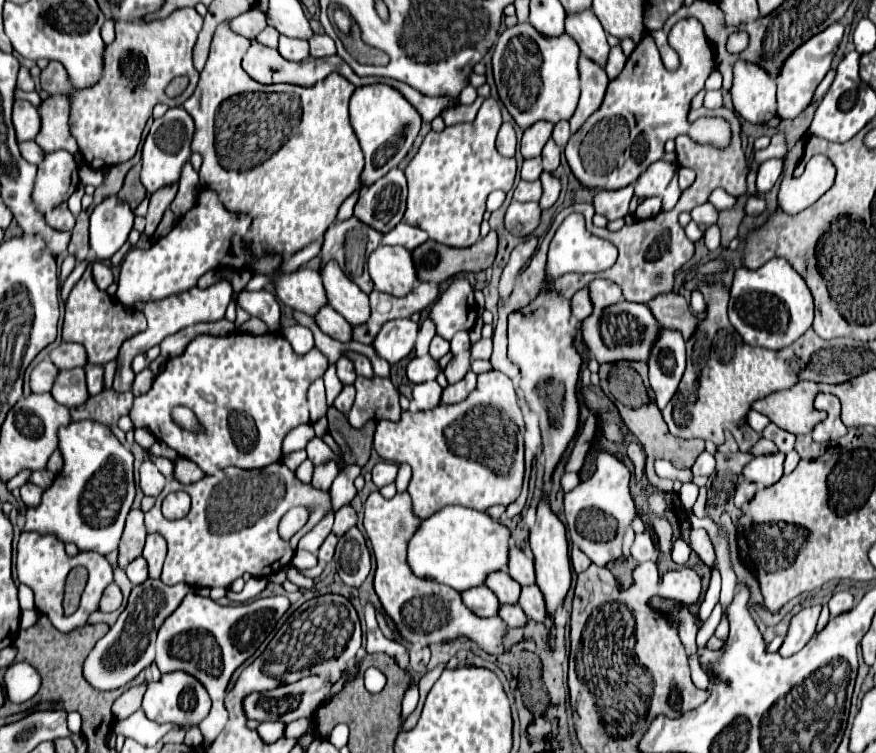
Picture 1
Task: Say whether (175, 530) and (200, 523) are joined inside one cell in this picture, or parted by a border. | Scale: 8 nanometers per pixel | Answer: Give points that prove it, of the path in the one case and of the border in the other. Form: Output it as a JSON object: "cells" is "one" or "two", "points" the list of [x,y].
{"cells":"one","points":[[177,528],[188,530]]}

